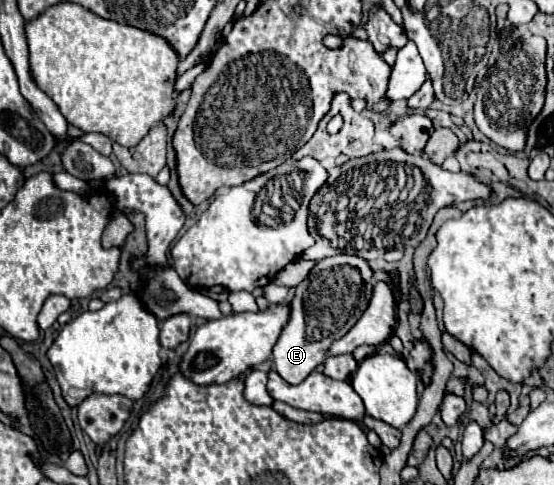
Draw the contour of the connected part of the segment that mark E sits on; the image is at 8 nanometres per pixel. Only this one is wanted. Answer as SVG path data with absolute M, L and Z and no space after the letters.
M335 255L317 261L309 277L297 285L291 301L291 317L273 347L275 371L287 383L303 383L303 379L325 361L333 341L343 337L367 309L371 289L375 285L369 263L355 255Z

